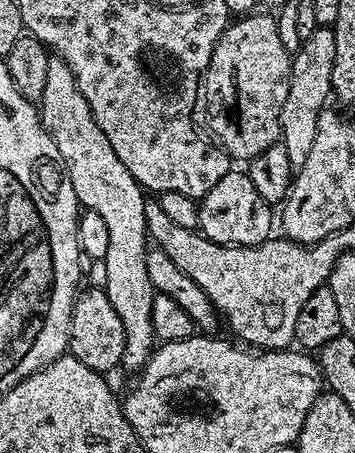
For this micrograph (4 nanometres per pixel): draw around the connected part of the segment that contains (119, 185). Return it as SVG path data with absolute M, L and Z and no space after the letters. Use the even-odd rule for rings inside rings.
M50 57L47 64L47 81L43 84L43 96L39 103L39 113L41 116L41 127L55 140L55 148L59 148L59 156L65 165L67 176L71 180L71 188L75 188L75 196L78 203L85 210L95 212L105 221L108 233L107 256L103 259L105 266L105 283L103 289L107 300L111 300L111 308L123 320L123 360L120 369L140 370L149 363L149 358L155 349L155 339L153 337L153 325L151 324L151 308L153 307L154 289L151 284L151 276L147 276L147 256L151 249L151 239L147 232L147 216L145 215L145 204L147 201L146 191L127 172L123 165L123 160L115 156L115 148L111 148L111 143L107 141L107 136L103 136L103 128L95 124L95 116L91 116L91 104L87 104L87 96L79 92L79 84L67 68L67 64L59 57Z

